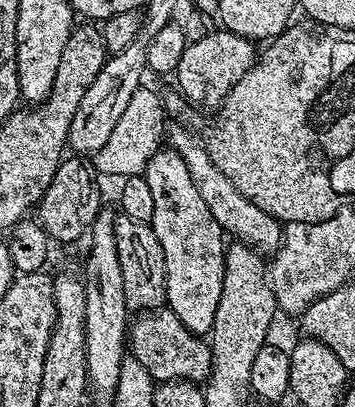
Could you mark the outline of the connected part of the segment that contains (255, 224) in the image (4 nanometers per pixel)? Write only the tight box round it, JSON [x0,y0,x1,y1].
[168,131,283,257]

